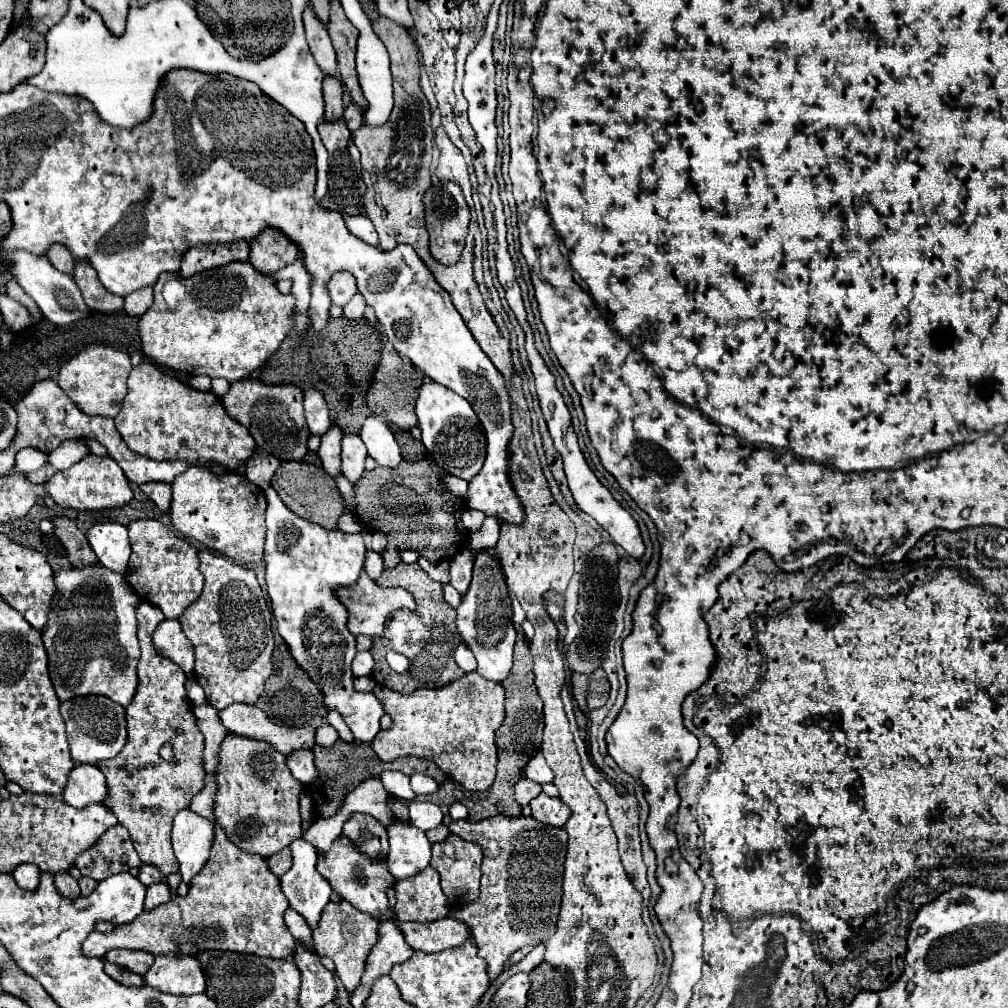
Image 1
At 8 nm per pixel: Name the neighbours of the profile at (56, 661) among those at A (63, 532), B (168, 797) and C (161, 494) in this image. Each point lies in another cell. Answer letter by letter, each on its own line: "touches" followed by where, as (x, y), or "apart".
A: touches (84, 566)
B: touches (140, 654)
C: apart

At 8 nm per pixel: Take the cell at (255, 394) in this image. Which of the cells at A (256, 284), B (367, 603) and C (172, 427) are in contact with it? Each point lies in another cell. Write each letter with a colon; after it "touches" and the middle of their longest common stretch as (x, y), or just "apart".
A: touches (239, 380)
B: apart
C: touches (238, 422)

